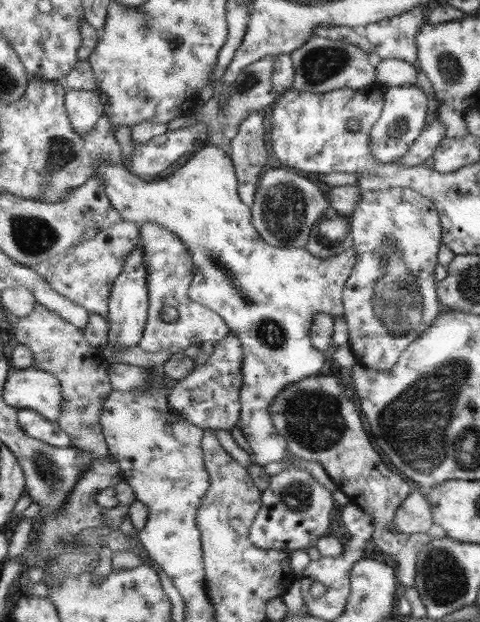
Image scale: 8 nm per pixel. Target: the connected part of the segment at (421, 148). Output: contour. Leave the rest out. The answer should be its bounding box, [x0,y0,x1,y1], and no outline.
[392,115,446,166]

